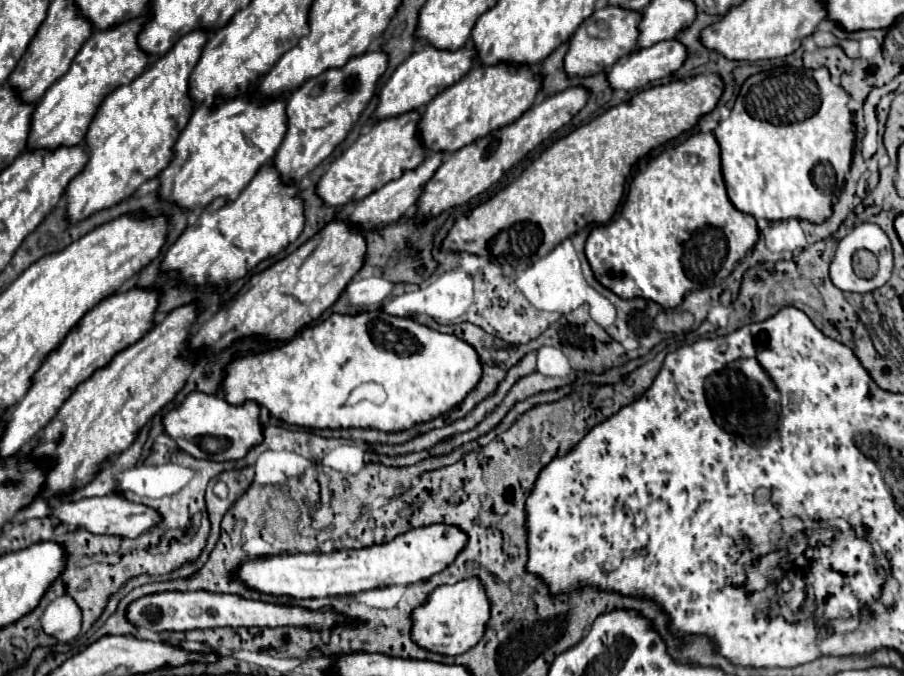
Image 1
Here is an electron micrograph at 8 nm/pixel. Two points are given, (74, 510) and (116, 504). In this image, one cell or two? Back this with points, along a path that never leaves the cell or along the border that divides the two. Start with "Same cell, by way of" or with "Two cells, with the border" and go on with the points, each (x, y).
Same cell, by way of (94, 503)

